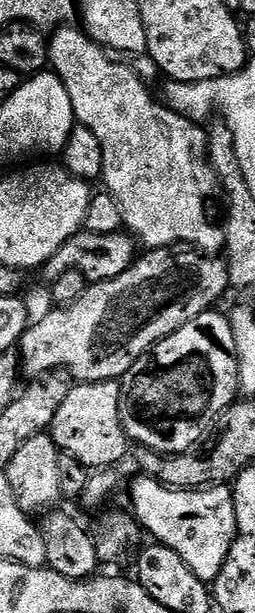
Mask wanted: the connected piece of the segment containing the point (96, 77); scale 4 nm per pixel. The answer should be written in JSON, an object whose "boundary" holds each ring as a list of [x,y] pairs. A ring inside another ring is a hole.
{"boundary":[[[61,26],[51,33],[48,42],[48,62],[51,71],[56,73],[57,78],[62,82],[62,86],[66,86],[66,94],[70,94],[70,106],[76,115],[76,124],[86,126],[86,130],[98,138],[99,144],[102,146],[102,166],[104,167],[104,175],[102,177],[103,187],[108,193],[115,198],[118,206],[122,210],[122,218],[124,219],[124,228],[141,245],[145,244],[145,249],[151,250],[153,248],[174,248],[177,246],[191,246],[195,251],[201,254],[220,254],[224,251],[224,225],[217,222],[218,216],[214,213],[208,212],[216,203],[221,203],[222,193],[220,190],[220,179],[214,174],[214,170],[208,161],[208,138],[205,129],[201,127],[195,120],[188,120],[185,116],[180,116],[178,113],[172,111],[171,108],[165,106],[159,99],[148,93],[149,85],[140,79],[127,64],[120,62],[110,62],[106,58],[104,49],[99,44],[88,37],[88,33],[76,26]]]}

